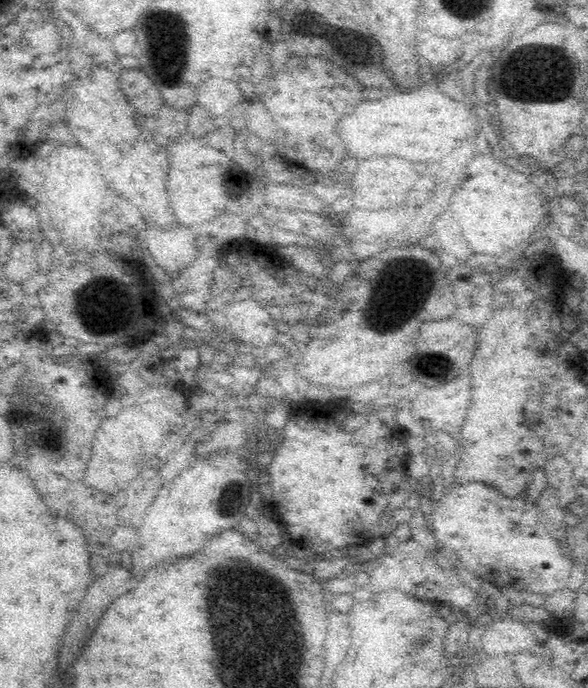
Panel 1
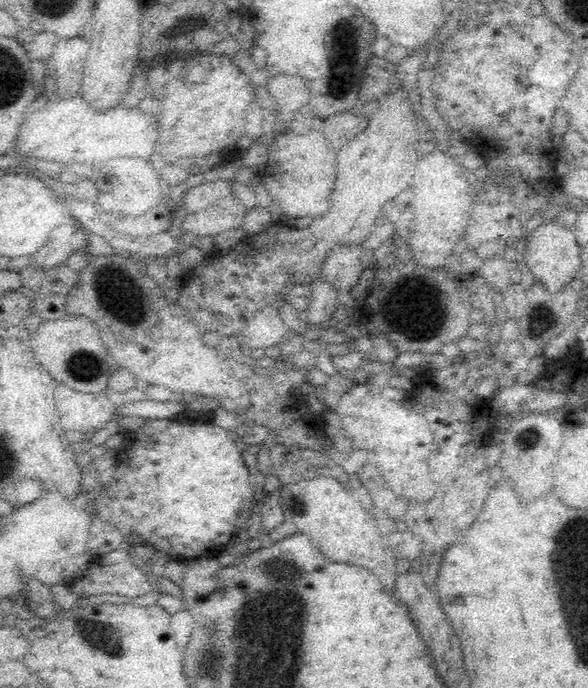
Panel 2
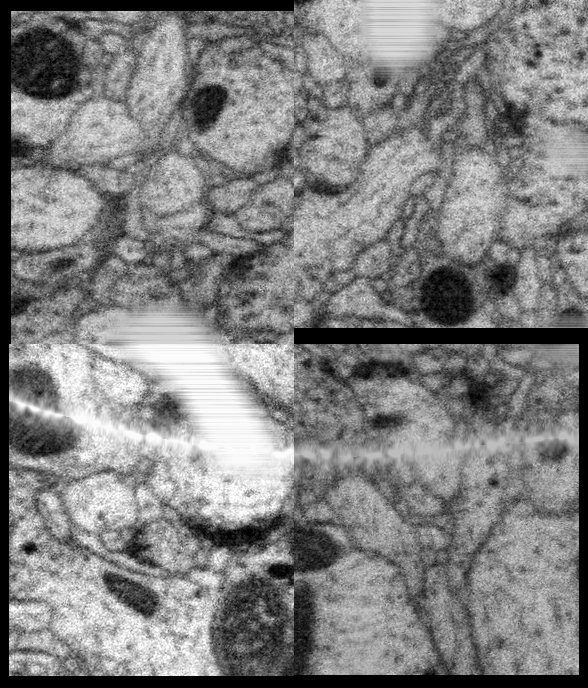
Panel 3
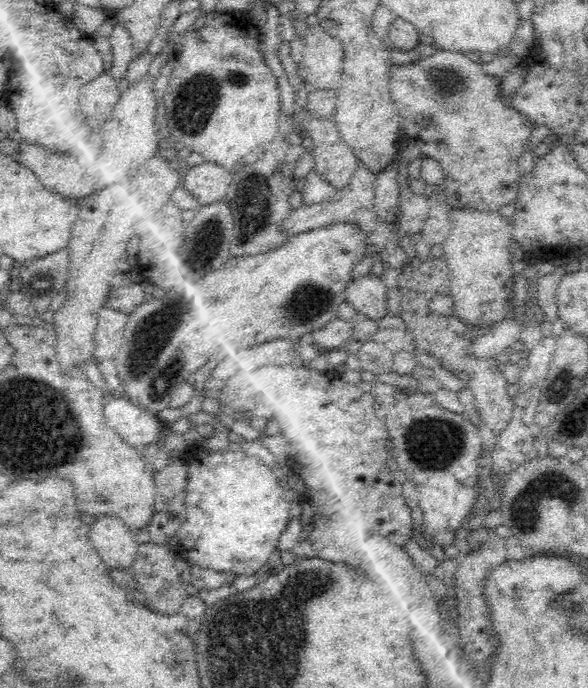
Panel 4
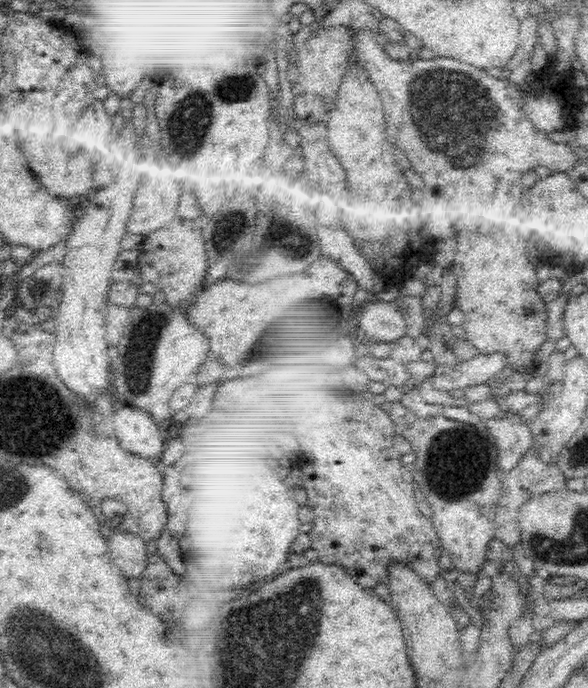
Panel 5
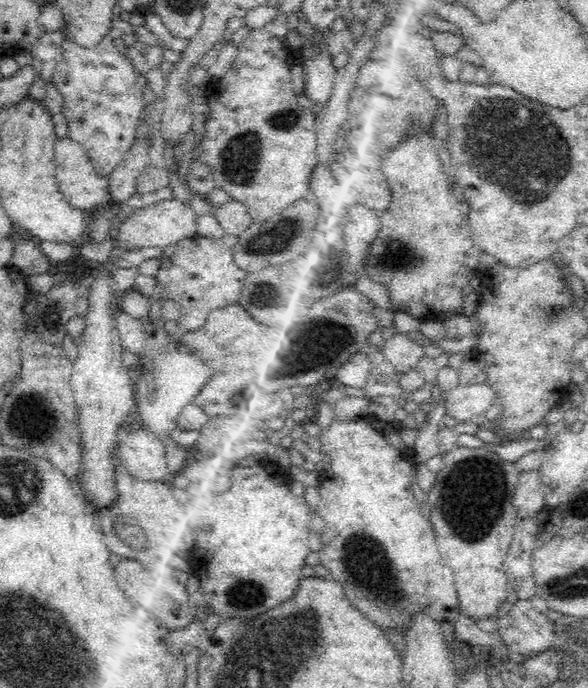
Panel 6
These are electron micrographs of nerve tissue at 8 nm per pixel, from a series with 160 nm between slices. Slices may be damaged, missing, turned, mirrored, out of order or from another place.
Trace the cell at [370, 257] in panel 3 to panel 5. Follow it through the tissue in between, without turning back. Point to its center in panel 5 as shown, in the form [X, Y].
[383, 322]

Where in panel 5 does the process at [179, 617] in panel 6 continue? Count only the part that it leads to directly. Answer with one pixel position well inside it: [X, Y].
[162, 590]

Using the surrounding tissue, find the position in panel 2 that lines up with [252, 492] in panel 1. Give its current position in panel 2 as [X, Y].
[267, 487]

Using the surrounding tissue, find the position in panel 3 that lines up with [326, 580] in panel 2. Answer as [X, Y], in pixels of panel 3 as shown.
[348, 557]

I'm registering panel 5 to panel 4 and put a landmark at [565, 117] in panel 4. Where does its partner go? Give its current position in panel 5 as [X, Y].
[561, 123]

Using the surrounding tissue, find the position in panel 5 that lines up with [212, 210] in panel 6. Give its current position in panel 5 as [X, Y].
[184, 191]

